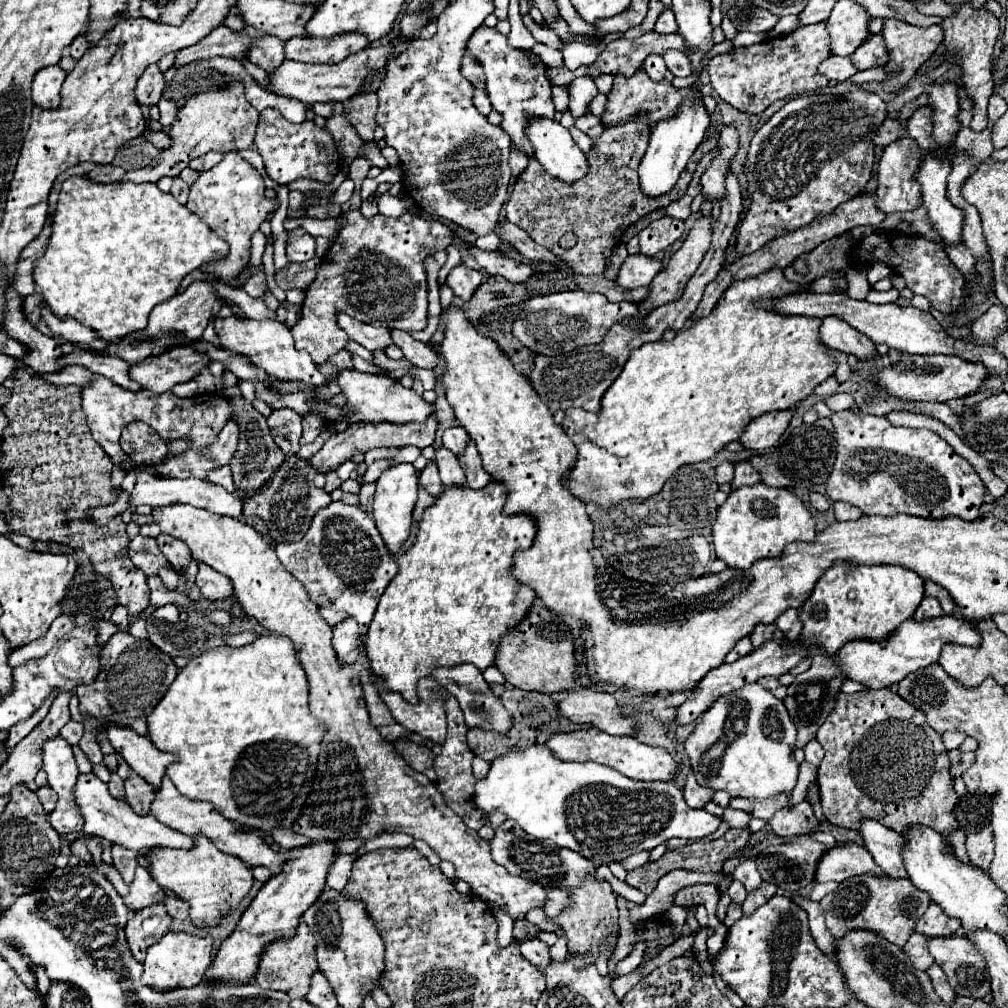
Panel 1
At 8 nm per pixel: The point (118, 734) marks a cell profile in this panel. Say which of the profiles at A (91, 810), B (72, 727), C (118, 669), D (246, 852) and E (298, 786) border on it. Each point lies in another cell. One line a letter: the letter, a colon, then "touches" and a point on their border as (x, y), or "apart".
A: apart
B: apart
C: touches (121, 725)
D: touches (160, 781)
E: touches (162, 750)

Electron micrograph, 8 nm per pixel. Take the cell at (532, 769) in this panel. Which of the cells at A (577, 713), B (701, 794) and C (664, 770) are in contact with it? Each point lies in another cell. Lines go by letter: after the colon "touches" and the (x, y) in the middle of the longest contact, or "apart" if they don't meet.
A: apart
B: touches (688, 803)
C: touches (602, 764)

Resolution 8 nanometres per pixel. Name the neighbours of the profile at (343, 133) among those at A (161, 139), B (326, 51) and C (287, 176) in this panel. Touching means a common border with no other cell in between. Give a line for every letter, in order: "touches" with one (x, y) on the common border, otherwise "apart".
A: apart
B: apart
C: touches (334, 144)

